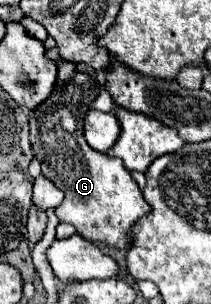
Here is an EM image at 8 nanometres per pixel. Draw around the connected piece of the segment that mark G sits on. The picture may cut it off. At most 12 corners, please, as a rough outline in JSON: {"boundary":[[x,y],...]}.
{"boundary":[[56,60],[64,84],[32,110],[56,216],[90,242],[128,250],[150,212],[122,160],[88,148],[96,70]]}

